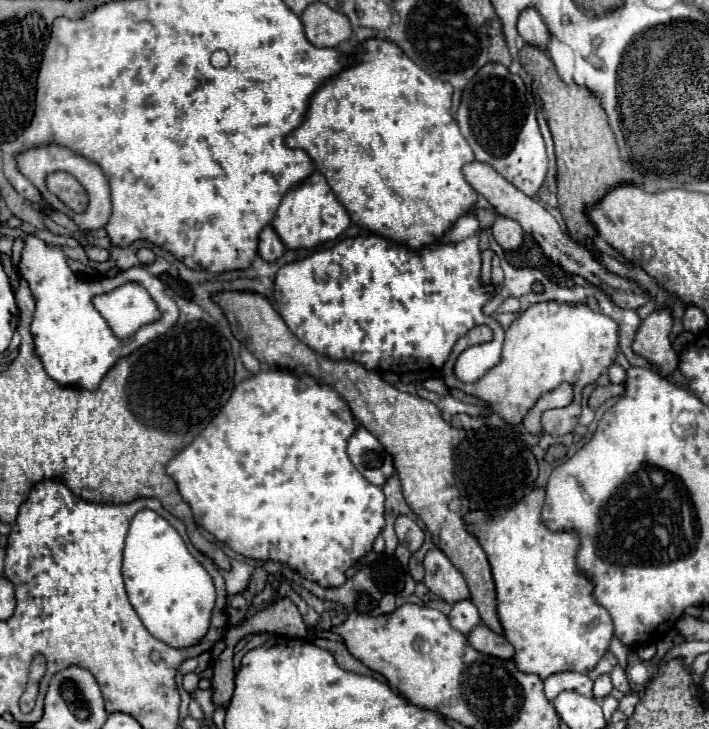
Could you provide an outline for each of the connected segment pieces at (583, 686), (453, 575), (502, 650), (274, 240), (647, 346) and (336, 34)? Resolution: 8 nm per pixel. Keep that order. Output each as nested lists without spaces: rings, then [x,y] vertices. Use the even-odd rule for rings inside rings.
[[[559,672],[545,680],[545,696],[553,700],[559,692],[575,690],[583,696],[593,696],[593,680],[581,672]]]
[[[433,548],[425,554],[425,586],[443,598],[449,604],[461,602],[469,598],[469,588],[463,574],[449,562],[449,558],[439,550]]]
[[[479,624],[475,626],[469,634],[467,634],[467,640],[469,644],[483,652],[483,654],[491,654],[491,656],[497,656],[497,658],[513,658],[513,646],[505,640],[503,634],[495,634],[493,630],[489,630],[485,624]]]
[[[265,226],[259,234],[259,256],[267,262],[275,262],[277,258],[283,256],[283,252],[285,252],[285,246],[275,234],[275,230],[271,226]]]
[[[668,308],[654,311],[643,320],[633,342],[633,350],[659,366],[661,376],[671,374],[679,366],[679,356],[673,352],[669,338],[672,326],[673,319]]]
[[[309,4],[301,14],[307,40],[319,48],[335,48],[351,38],[347,16],[331,10],[327,4]]]

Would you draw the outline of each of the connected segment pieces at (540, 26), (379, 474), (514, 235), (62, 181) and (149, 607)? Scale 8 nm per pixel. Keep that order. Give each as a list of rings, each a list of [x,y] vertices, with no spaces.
[[[525,8],[521,14],[519,14],[519,22],[517,22],[517,30],[521,34],[521,38],[527,42],[527,44],[533,44],[541,50],[547,48],[547,42],[549,42],[549,30],[541,18],[541,14],[535,10],[535,8]]]
[[[359,426],[357,432],[351,436],[347,454],[353,466],[375,486],[383,486],[395,474],[391,454],[363,426]]]
[[[499,216],[495,222],[493,222],[493,236],[495,240],[501,244],[501,248],[505,250],[515,250],[519,248],[519,244],[523,242],[523,230],[521,226],[511,220],[511,218],[505,218],[505,216]]]
[[[53,172],[47,176],[47,188],[51,194],[55,194],[65,206],[69,206],[75,212],[85,212],[89,204],[89,196],[85,188],[67,172]]]
[[[141,510],[129,526],[123,552],[127,596],[145,628],[174,648],[188,648],[207,634],[215,588],[207,570],[189,554],[175,528],[153,510]]]

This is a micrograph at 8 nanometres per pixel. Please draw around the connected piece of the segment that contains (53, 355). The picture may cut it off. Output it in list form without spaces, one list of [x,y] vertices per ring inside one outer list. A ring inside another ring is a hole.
[[[35,236],[25,238],[25,246],[21,252],[21,262],[17,266],[17,272],[21,278],[27,280],[31,294],[37,302],[37,310],[35,310],[33,324],[31,324],[35,352],[39,360],[43,362],[43,368],[47,370],[47,374],[63,386],[79,386],[85,390],[99,388],[103,376],[109,372],[109,368],[119,358],[131,354],[143,344],[165,334],[177,322],[177,316],[179,316],[175,300],[165,294],[163,282],[151,276],[143,266],[123,270],[115,278],[101,278],[99,282],[83,282],[69,270],[61,248],[45,244],[43,240]],[[125,282],[143,284],[163,314],[161,320],[141,326],[139,334],[133,334],[131,340],[119,340],[111,332],[103,316],[97,312],[97,308],[93,306],[95,296],[107,294]]]

